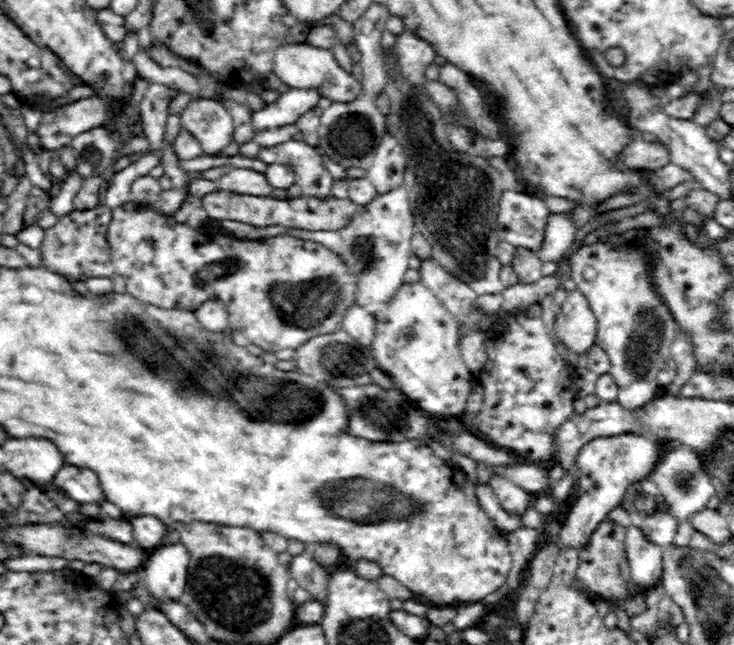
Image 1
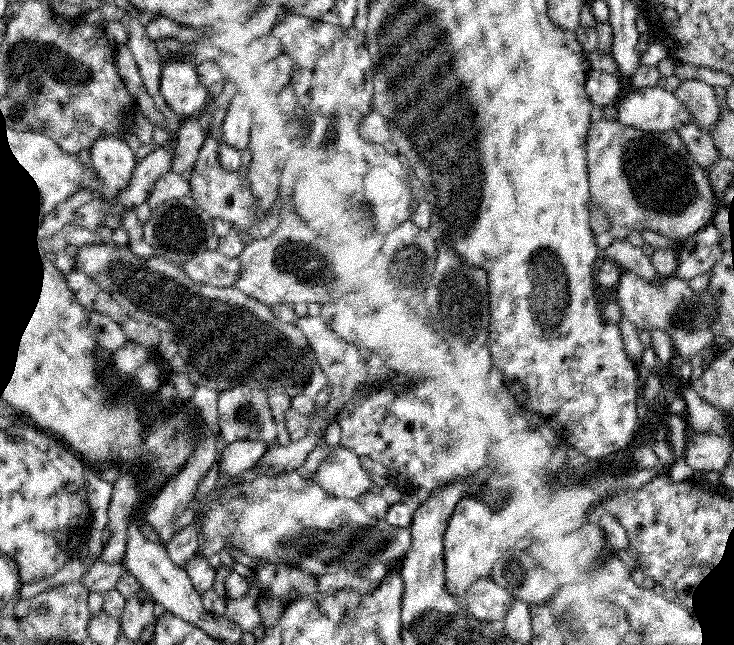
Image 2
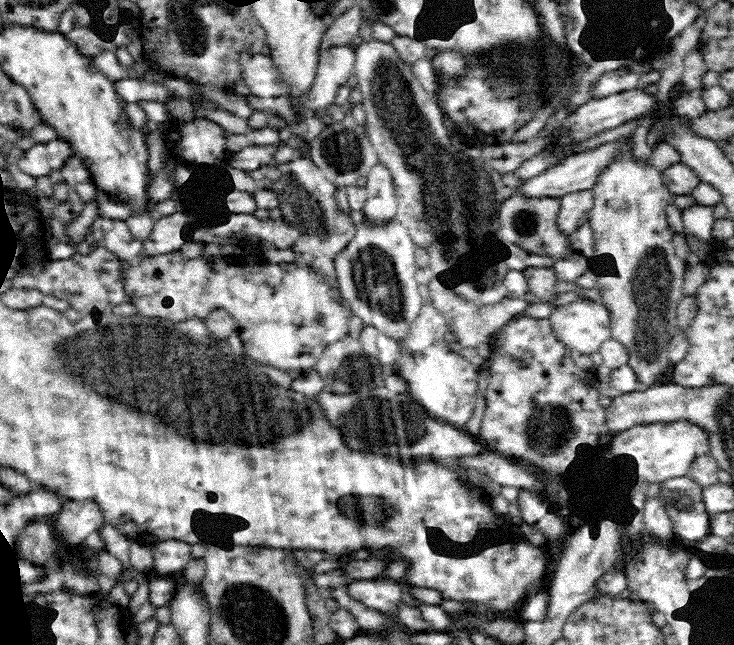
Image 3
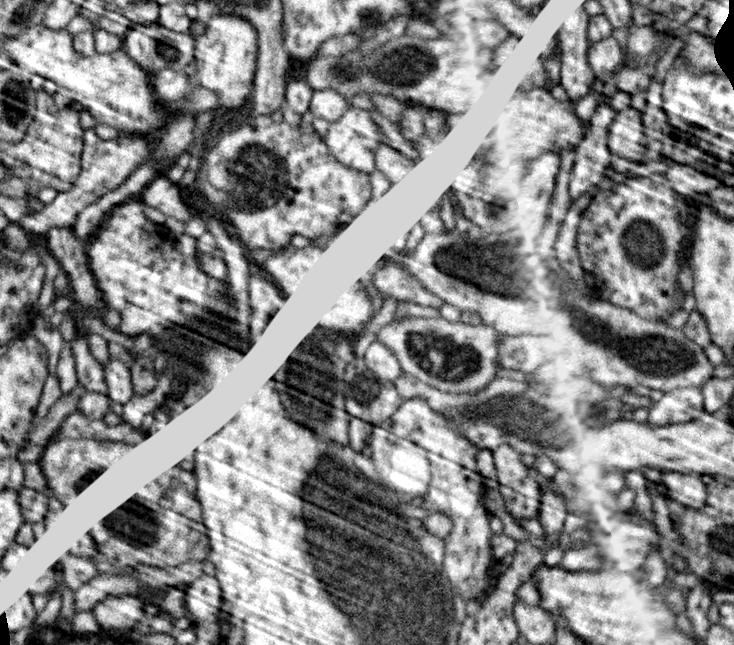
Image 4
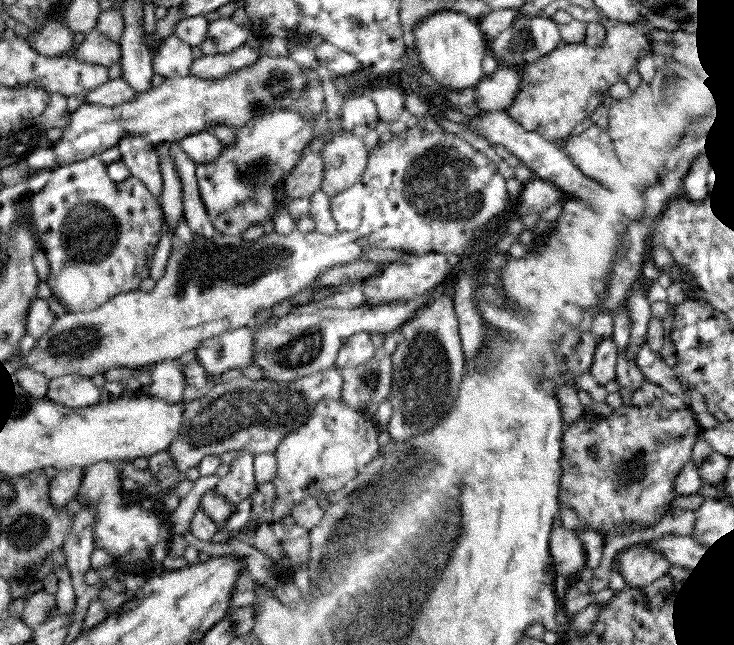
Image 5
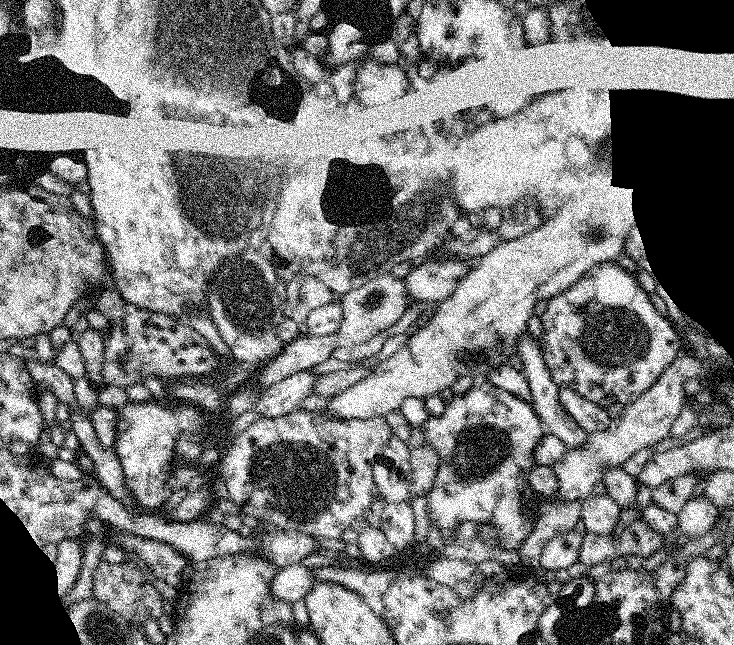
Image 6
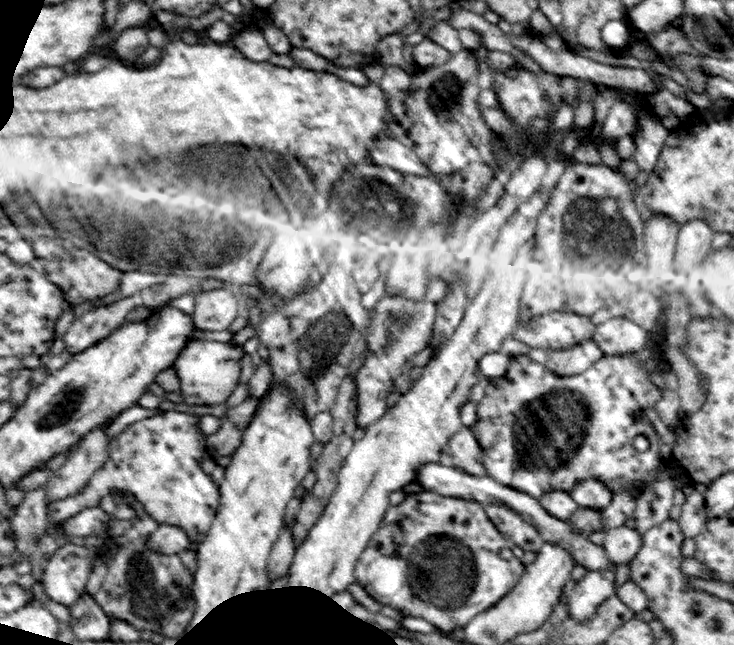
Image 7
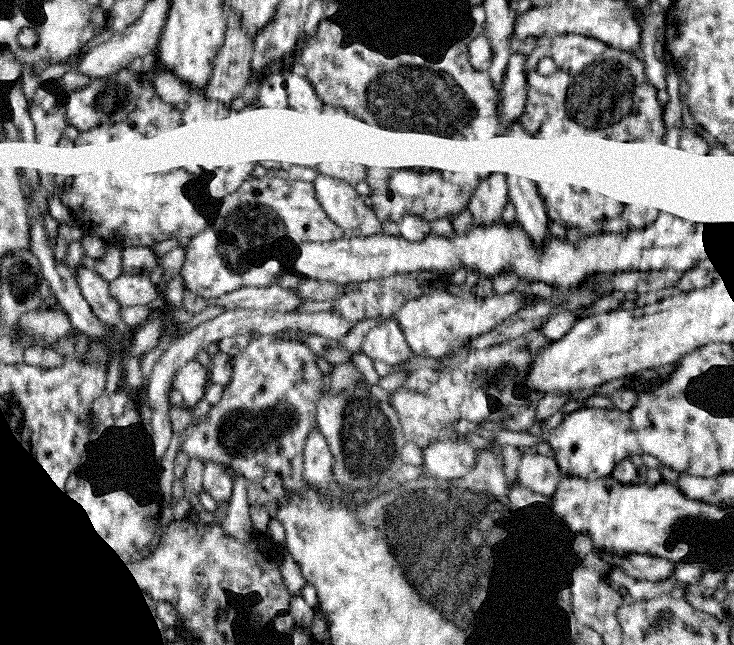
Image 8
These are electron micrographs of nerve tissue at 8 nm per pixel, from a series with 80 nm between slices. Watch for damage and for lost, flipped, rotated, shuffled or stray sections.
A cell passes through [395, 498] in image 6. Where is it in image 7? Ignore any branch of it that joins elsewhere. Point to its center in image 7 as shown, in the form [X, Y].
[560, 332]

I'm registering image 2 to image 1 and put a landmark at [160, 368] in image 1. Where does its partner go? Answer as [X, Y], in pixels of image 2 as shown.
[435, 81]

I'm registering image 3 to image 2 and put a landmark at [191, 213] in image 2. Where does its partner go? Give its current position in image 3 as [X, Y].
[326, 157]

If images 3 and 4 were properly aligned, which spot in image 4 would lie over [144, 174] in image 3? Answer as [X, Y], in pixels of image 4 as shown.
[590, 583]

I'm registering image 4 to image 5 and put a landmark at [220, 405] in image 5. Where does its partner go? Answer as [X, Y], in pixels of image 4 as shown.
[520, 404]

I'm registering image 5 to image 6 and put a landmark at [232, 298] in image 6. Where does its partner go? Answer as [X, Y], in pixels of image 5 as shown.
[441, 397]

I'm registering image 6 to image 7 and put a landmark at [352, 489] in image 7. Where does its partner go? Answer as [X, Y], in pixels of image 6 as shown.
[523, 260]

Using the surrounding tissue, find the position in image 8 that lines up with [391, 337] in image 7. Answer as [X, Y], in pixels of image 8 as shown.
[452, 327]

